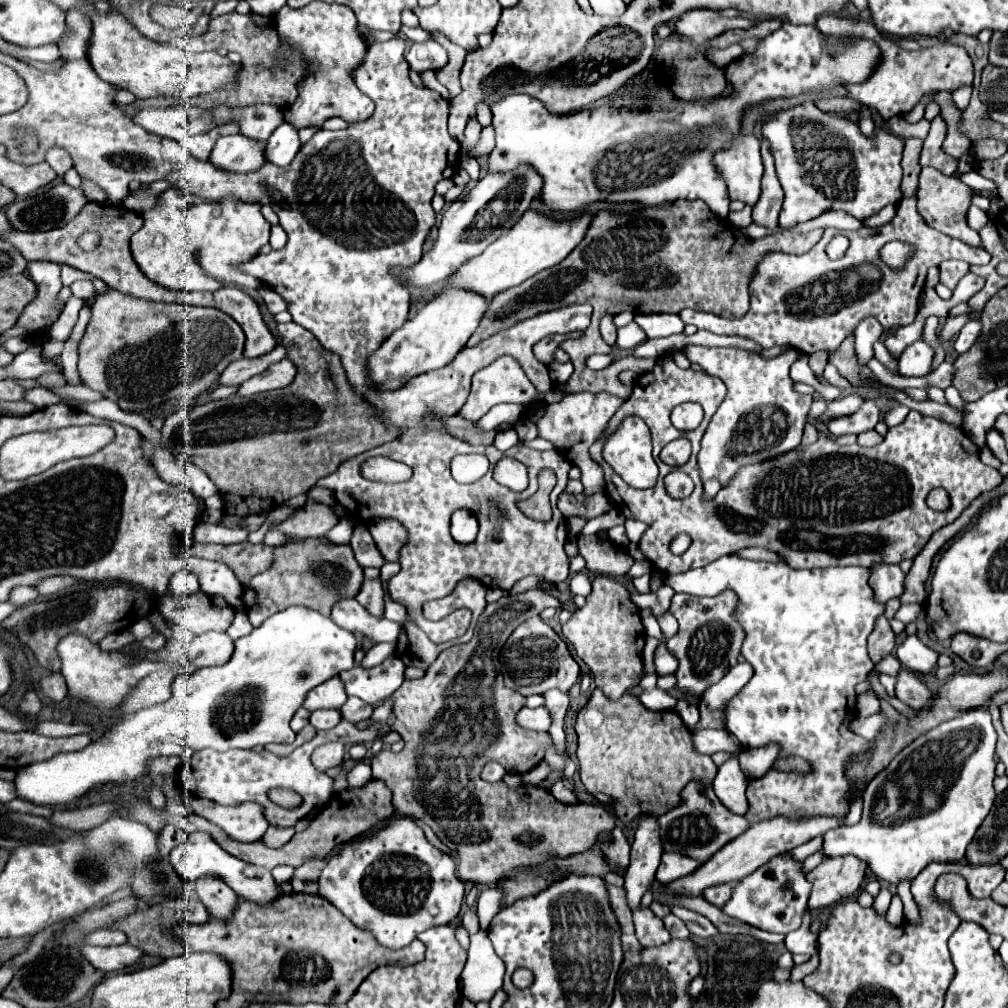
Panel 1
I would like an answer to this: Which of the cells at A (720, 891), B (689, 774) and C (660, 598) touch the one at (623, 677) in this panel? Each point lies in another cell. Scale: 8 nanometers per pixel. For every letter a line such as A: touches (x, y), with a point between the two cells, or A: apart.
A: apart
B: touches (609, 698)
C: touches (634, 602)

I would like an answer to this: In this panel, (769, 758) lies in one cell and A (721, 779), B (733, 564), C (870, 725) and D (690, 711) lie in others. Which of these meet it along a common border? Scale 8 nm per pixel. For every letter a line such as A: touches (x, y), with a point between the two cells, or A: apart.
A: touches (741, 768)
B: touches (764, 745)
C: apart
D: apart

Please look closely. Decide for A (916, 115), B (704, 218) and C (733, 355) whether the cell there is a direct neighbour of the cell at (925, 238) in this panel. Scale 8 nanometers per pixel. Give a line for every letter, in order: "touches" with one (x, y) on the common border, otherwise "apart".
A: apart
B: touches (720, 315)
C: touches (795, 349)

